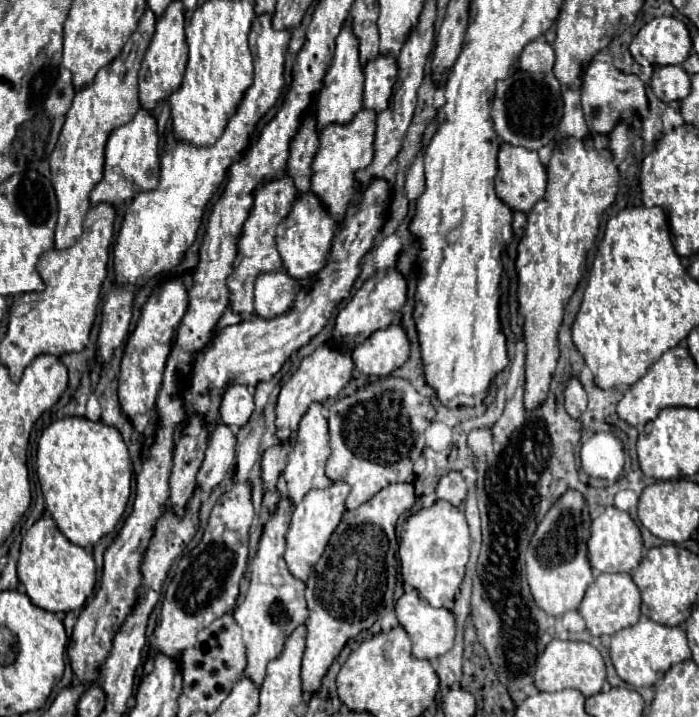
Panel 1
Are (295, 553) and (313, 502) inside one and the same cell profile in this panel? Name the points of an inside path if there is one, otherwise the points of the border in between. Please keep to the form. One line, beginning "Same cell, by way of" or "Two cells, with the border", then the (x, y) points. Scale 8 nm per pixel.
Same cell, by way of (308, 528)

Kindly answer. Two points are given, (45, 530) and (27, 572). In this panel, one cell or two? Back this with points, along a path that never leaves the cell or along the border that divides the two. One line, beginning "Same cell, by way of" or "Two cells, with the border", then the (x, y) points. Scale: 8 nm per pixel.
Same cell, by way of (38, 535), (34, 556), (25, 556)

